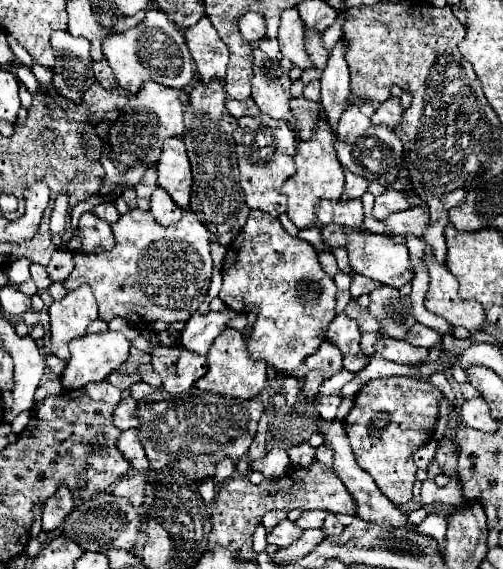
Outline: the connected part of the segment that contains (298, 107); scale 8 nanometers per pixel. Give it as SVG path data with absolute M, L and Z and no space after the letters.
M291 98L289 108L295 116L295 130L297 130L299 140L309 140L313 132L313 124L319 118L319 104L307 98Z

